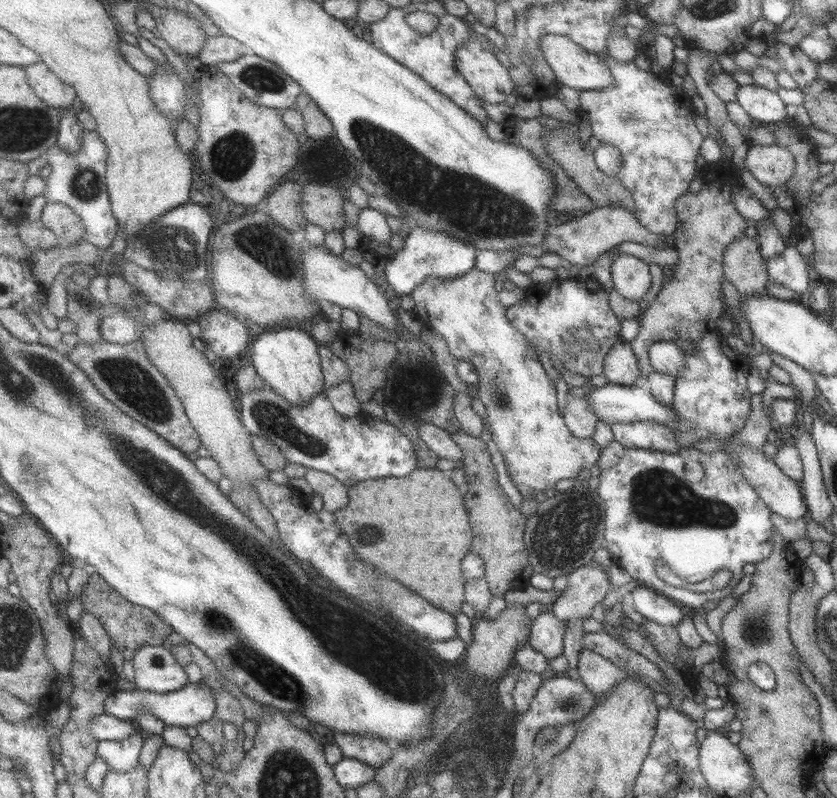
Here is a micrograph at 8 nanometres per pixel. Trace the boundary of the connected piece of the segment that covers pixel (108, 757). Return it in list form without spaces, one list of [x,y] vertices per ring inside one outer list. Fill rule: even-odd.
[[[139,730],[125,740],[100,741],[98,756],[102,756],[110,769],[117,773],[127,773],[140,764],[140,754],[146,734]]]

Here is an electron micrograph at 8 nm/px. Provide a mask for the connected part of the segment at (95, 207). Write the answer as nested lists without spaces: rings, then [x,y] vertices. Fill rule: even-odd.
[[[86,131],[81,151],[73,155],[61,148],[50,156],[48,165],[52,173],[47,178],[47,201],[70,206],[87,226],[87,241],[99,248],[109,248],[117,238],[119,223],[113,215],[108,188],[109,148],[97,131]]]

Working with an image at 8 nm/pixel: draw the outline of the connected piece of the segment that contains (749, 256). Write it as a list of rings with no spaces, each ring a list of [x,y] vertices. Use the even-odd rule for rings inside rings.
[[[743,237],[730,242],[722,254],[722,271],[741,296],[765,294],[769,283],[757,242]]]

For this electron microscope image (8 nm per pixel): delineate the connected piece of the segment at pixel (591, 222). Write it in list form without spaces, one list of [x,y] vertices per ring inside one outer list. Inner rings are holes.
[[[622,206],[593,208],[589,214],[584,214],[577,221],[549,226],[549,236],[542,242],[542,247],[544,250],[558,254],[564,264],[569,262],[573,265],[585,266],[593,265],[599,255],[622,242],[639,243],[650,247],[661,245],[666,246],[665,248],[675,248],[672,235],[667,238],[654,237],[639,225],[633,214],[625,211]]]

